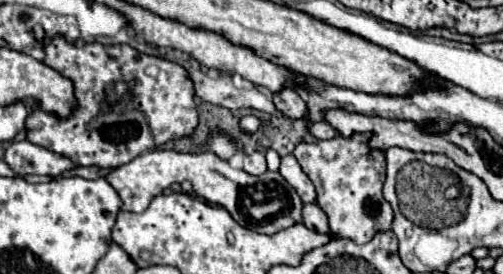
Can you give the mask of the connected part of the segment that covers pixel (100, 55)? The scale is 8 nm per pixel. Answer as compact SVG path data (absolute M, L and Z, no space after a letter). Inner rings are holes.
M55 37L53 43L45 45L45 61L49 67L59 71L61 75L69 77L75 85L75 99L77 105L73 109L73 115L67 119L59 119L51 113L41 111L35 103L31 103L31 115L27 119L27 139L35 145L41 145L49 151L55 151L59 155L69 157L75 165L97 165L105 169L115 169L137 155L165 145L167 141L175 141L181 137L193 135L197 127L197 107L193 101L193 83L187 77L187 71L171 63L167 59L149 57L139 51L135 51L129 45L101 45L101 43L85 43L83 47L75 47L73 43ZM119 107L117 113L113 109Z

